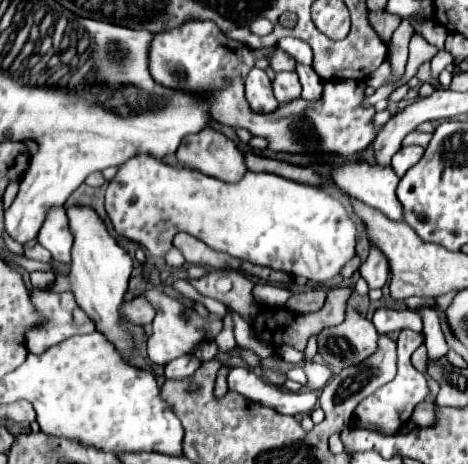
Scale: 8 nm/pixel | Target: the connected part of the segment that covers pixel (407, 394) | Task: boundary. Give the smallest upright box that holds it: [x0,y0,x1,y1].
[354,329,430,435]

